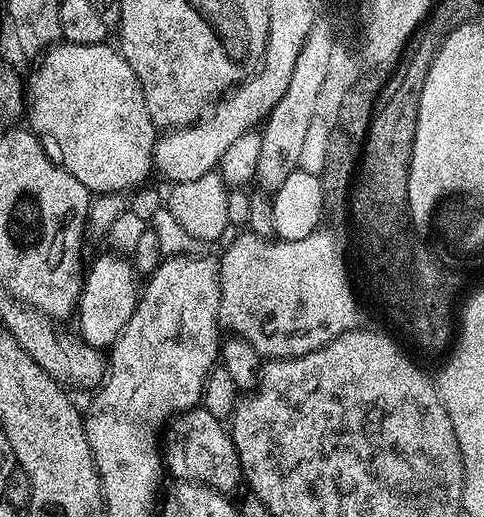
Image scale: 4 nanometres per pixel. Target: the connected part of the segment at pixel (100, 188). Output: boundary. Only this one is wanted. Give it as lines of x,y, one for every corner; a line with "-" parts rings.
61,41
44,51
39,59
40,67
26,78
27,125
46,143
47,149
54,152
59,165
96,196
132,192
147,183
144,181
148,173
151,175
154,170
152,153
158,137
158,128
150,120
134,68
126,64
115,45
108,45

